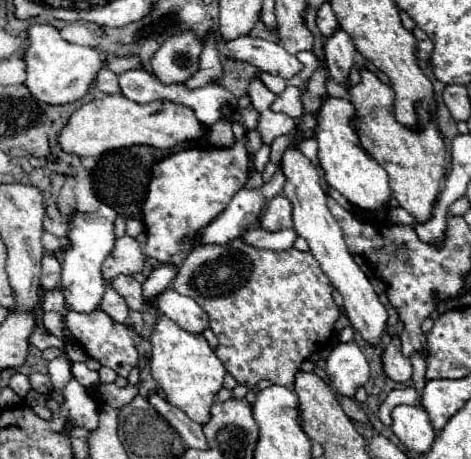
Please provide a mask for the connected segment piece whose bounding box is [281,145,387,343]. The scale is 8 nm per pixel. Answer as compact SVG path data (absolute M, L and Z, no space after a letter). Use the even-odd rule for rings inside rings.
M289 145L283 153L283 159L281 159L281 171L285 173L283 195L289 197L289 201L293 205L293 225L295 225L297 235L309 243L311 253L319 261L323 273L329 277L333 287L343 295L345 309L347 309L347 315L349 315L353 329L357 333L361 333L361 337L365 341L379 343L381 335L385 333L387 311L381 305L377 293L373 291L367 275L357 267L351 253L347 251L343 231L339 227L339 223L333 219L331 211L327 209L327 195L321 189L317 167L295 145Z

